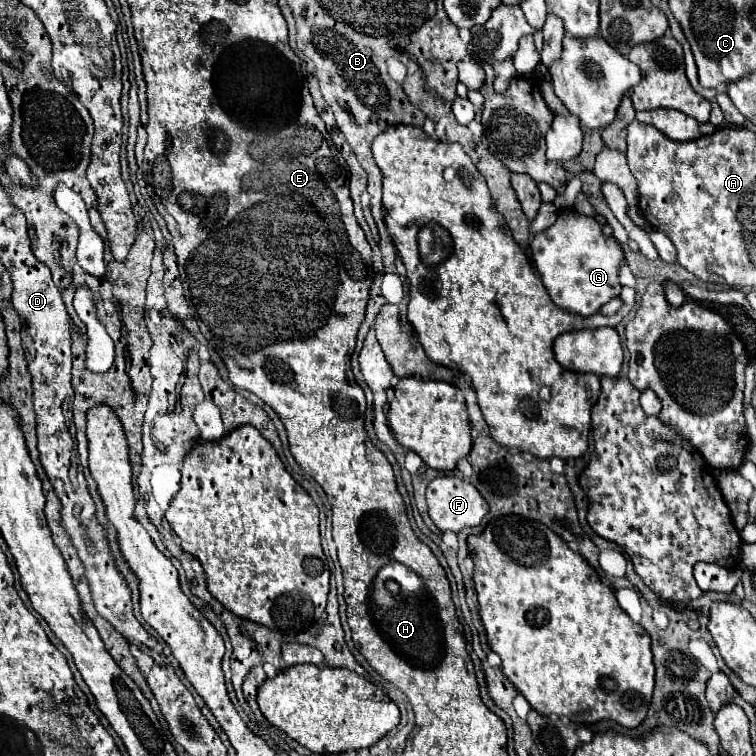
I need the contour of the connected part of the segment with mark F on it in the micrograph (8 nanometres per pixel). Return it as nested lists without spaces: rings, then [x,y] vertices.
[[[435,477],[427,485],[429,517],[441,531],[475,527],[487,515],[487,501],[479,491],[459,477]]]

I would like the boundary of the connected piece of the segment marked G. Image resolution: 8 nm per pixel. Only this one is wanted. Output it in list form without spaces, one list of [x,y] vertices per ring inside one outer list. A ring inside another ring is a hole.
[[[563,209],[549,229],[533,235],[531,255],[551,301],[561,309],[589,317],[621,293],[619,269],[625,263],[625,251],[615,237],[603,235],[599,221],[593,217]]]

